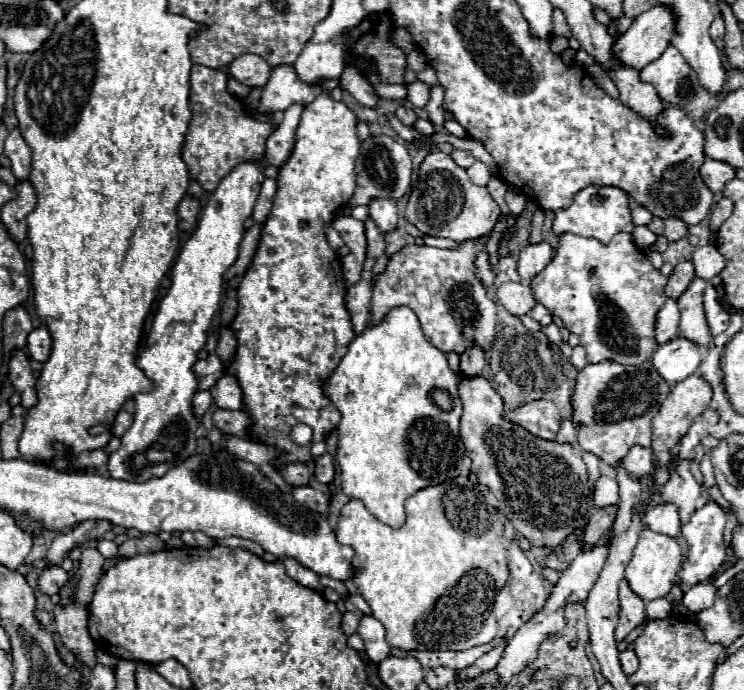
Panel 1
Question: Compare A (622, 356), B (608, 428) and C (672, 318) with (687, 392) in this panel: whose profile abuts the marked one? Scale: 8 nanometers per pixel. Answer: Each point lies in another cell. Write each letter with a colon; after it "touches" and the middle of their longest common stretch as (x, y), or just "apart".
A: apart
B: touches (655, 415)
C: apart

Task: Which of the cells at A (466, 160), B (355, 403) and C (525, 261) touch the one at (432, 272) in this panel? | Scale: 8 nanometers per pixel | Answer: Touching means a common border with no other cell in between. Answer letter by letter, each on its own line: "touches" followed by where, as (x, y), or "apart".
A: apart
B: touches (419, 323)
C: apart

